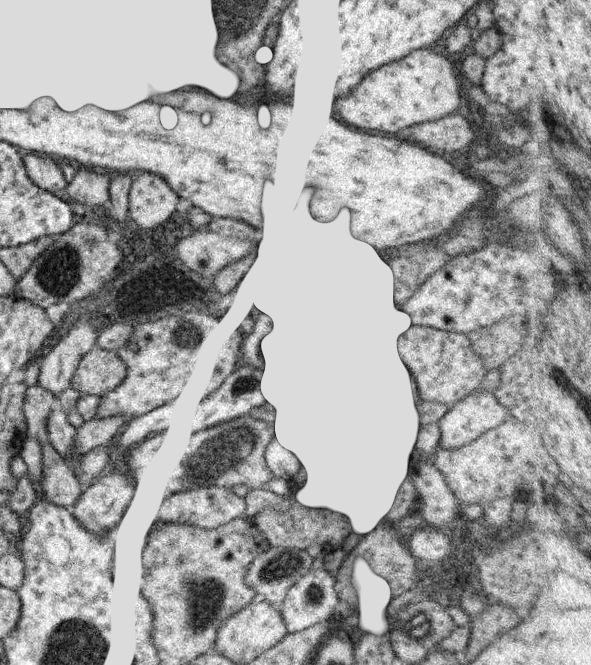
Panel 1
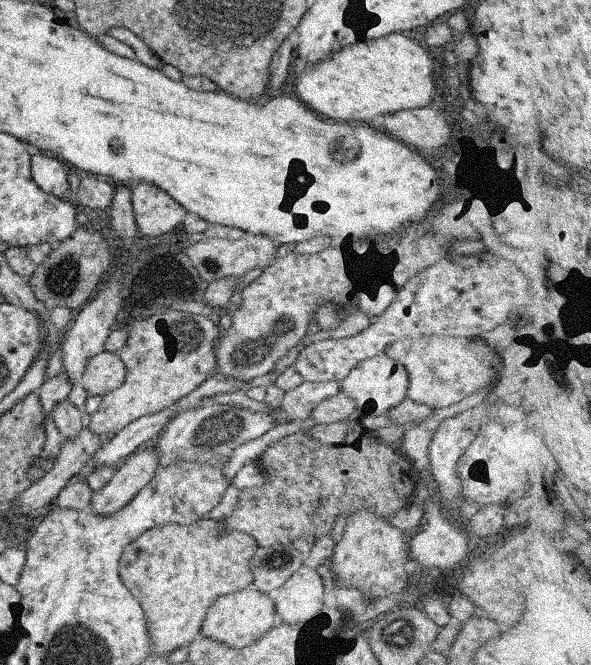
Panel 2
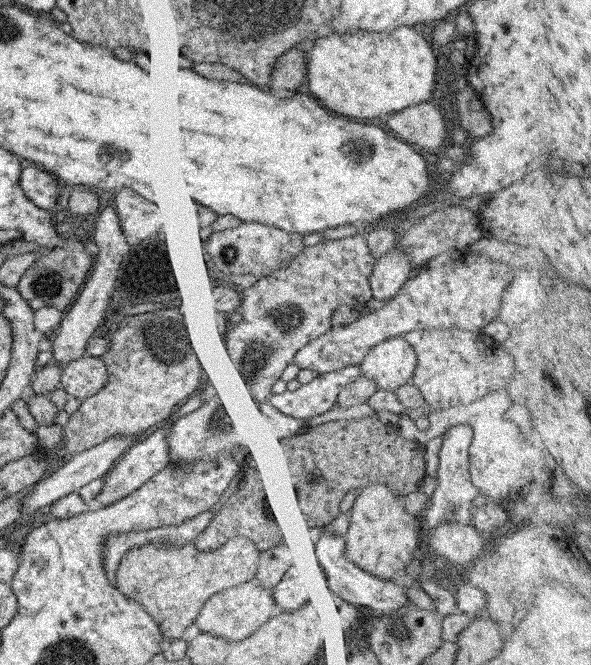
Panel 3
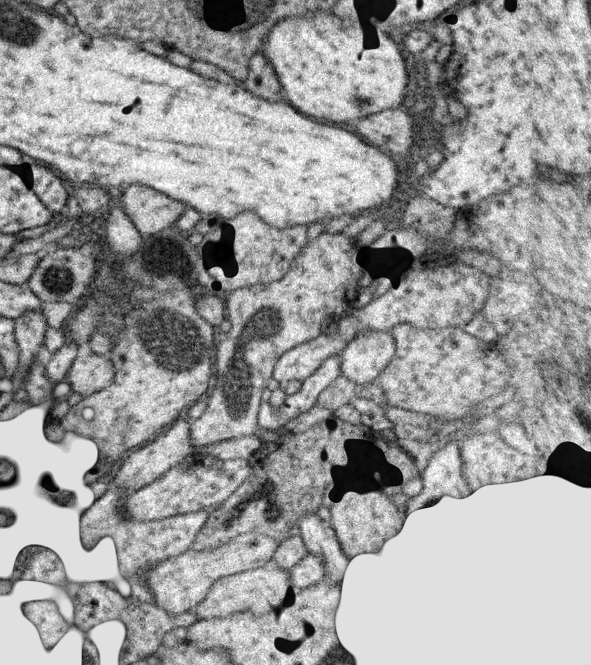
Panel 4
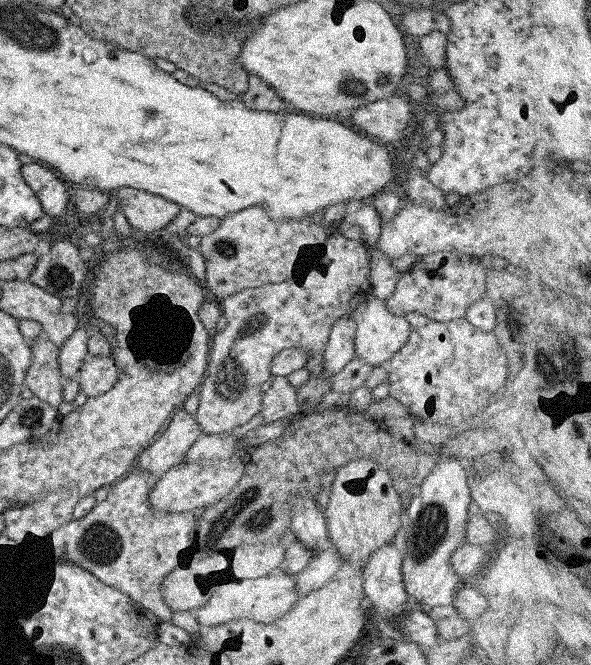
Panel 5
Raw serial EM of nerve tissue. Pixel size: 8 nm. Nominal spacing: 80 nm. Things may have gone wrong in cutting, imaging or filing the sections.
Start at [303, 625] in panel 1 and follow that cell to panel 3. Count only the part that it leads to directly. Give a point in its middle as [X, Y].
[295, 587]

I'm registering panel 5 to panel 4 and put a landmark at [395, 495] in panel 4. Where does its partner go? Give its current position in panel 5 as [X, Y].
[399, 496]

